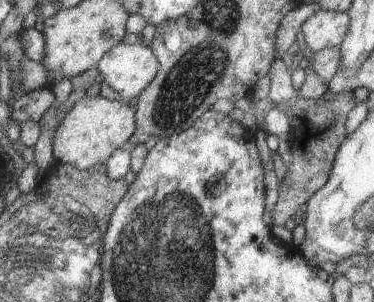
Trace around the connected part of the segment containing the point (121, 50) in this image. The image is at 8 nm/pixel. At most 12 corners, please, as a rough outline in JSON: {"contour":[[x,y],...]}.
{"contour":[[122,42],[97,65],[125,101],[160,67],[149,46]]}

